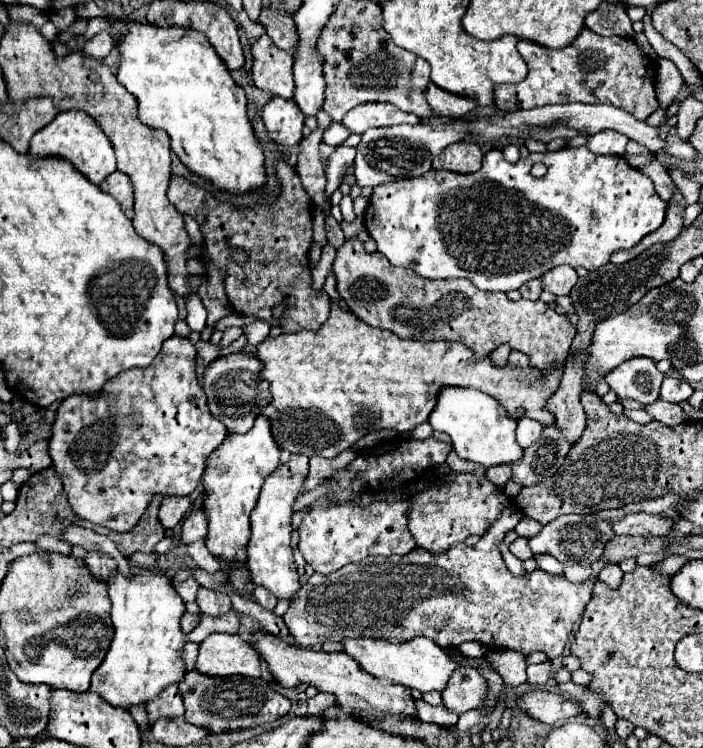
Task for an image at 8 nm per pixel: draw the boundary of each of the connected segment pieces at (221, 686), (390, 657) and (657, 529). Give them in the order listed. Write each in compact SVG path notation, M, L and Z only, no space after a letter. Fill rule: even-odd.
M197 670L185 674L183 682L179 684L185 702L185 720L203 726L209 732L229 732L229 730L245 730L255 728L289 712L291 702L289 698L275 692L269 682L261 678L247 678L247 676L205 676Z
M417 636L407 642L389 642L385 638L345 638L343 640L343 652L349 654L361 668L365 668L369 674L377 676L383 682L403 684L409 688L417 688L419 692L429 690L443 690L451 672L457 668L455 662L449 660L445 650L441 650L437 644L433 644L425 636Z
M643 512L629 514L621 520L613 520L611 528L617 536L631 534L631 536L663 536L673 528L673 522L661 516L651 516Z

